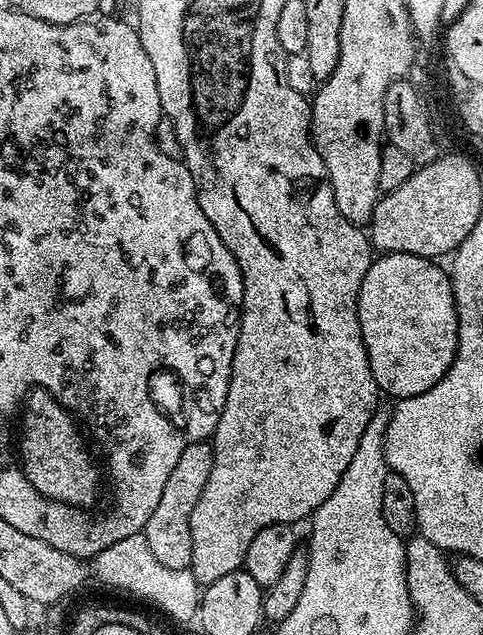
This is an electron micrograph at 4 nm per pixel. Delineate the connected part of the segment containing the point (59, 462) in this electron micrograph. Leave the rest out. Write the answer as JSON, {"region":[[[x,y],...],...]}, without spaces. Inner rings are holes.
{"region":[[[52,405],[52,413],[24,413],[24,464],[20,467],[26,479],[46,499],[61,501],[67,505],[75,505],[84,511],[96,501],[96,492],[100,489],[100,473],[92,462],[90,449],[80,449],[80,437],[76,437],[76,429],[72,429],[72,421]]]}

